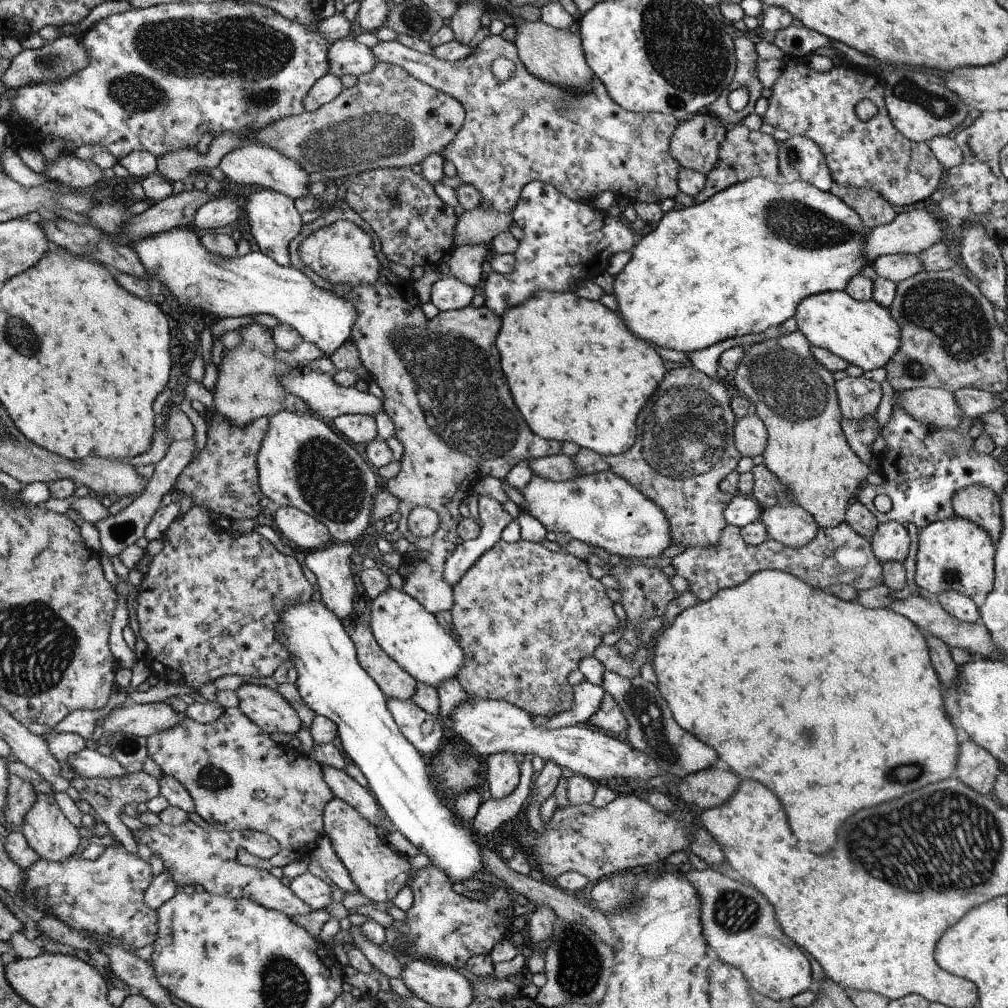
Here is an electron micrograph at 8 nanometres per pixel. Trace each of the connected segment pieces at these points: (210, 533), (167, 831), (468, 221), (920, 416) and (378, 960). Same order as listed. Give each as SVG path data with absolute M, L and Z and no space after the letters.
M194 507L183 516L176 518L164 533L164 548L157 554L149 565L148 573L144 574L143 581L138 587L137 598L137 619L139 622L139 632L147 644L147 651L143 659L153 675L159 679L165 679L183 686L185 691L202 687L207 683L213 683L216 679L226 675L238 675L250 678L271 678L280 666L280 662L288 660L288 649L279 640L279 624L281 614L292 603L307 603L312 596L312 586L304 578L300 564L294 558L288 558L280 554L268 540L262 540L257 531L236 534L229 530L218 529L215 520L210 520L212 516L206 507Z
M188 820L181 825L169 825L160 821L156 825L144 825L143 829L132 831L135 841L146 845L153 854L158 854L173 881L186 888L202 886L213 895L231 899L248 899L264 908L286 913L289 917L296 914L310 914L313 909L284 886L280 879L274 878L269 870L256 870L250 865L242 866L236 862L236 846L240 844L240 831L205 830Z
M480 207L465 211L457 218L455 230L455 244L453 249L460 245L490 244L491 240L500 233L505 233L514 225L511 213L501 213L491 210L484 210Z
M914 387L894 392L895 404L902 407L914 420L931 428L954 429L964 417L954 392L946 389Z
M352 926L350 933L354 938L356 948L370 961L373 968L387 975L389 978L401 978L403 964L394 957L392 950L386 950L370 942L360 931L359 927Z

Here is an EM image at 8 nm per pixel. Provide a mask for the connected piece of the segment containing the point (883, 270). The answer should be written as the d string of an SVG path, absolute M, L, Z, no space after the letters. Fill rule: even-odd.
M915 254L880 255L871 265L878 277L891 280L896 284L923 270L922 261Z

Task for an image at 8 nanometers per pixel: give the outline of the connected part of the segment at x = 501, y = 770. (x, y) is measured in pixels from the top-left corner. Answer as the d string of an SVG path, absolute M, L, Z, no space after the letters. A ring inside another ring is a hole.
M511 752L488 755L484 770L486 797L502 798L508 796L518 786L520 778L519 763Z

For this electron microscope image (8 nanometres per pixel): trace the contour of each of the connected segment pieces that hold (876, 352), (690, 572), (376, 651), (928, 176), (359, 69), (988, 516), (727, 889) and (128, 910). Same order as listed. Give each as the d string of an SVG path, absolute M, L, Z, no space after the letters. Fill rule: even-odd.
M845 290L808 295L795 308L793 319L797 323L797 329L812 346L829 350L832 354L842 357L842 360L846 360L848 364L860 366L864 371L884 367L898 350L901 341L898 323L886 307L880 306L873 298L869 301L854 300L849 294L846 294Z
M844 520L834 528L821 527L818 534L800 548L787 547L770 538L758 546L752 546L742 538L737 526L727 524L717 545L690 547L672 557L671 565L678 576L688 580L694 596L699 601L707 601L718 591L745 583L755 572L766 569L787 572L812 588L823 591L834 585L850 585L858 591L865 591L883 584L881 563L874 554L871 541L854 532Z
M358 623L354 625L351 637L362 668L377 681L385 696L398 700L411 699L417 680L382 650L371 628Z
M806 57L785 58L782 74L775 80L771 90L763 122L791 136L800 135L812 139L823 150L834 183L875 190L894 206L910 206L922 202L943 186L946 169L934 156L928 143L908 140L892 124L885 103L884 82L877 74L864 69L846 68L840 62L835 62L828 72L818 72L810 68ZM866 98L874 102L878 112L865 122L858 118L854 108L860 100Z
M353 36L346 40L338 39L330 44L326 53L326 60L328 60L329 72L337 77L344 76L344 74L361 75L368 72L378 62L373 57L370 48L356 43Z
M968 485L952 495L951 503L956 515L986 529L996 546L1002 530L1000 499L987 486Z
M710 867L703 871L692 868L684 876L701 900L703 937L709 950L720 960L742 971L759 998L767 996L780 1001L792 998L812 986L814 978L808 958L776 926L772 906L758 889L736 882Z
M110 845L105 848L106 851L94 861L84 859L84 857L80 855L74 855L69 859L64 859L63 861L55 861L55 860L46 860L38 857L36 862L33 862L28 868L22 869L25 877L23 878L23 889L21 890L22 896L14 896L14 898L19 897L20 907L28 906L28 908L35 908L36 910L41 910L45 915L48 915L50 919L56 920L56 922L60 922L60 924L64 924L69 926L71 929L77 931L85 931L86 933L96 934L100 939L106 938L118 938L120 942L124 942L124 944L128 944L131 946L132 950L140 948L142 946L146 946L146 944L153 944L154 939L157 938L157 909L151 909L149 906L146 906L146 903L143 900L143 893L150 886L150 880L152 880L152 870L150 870L150 864L145 860L142 860L138 854L132 855L128 854L123 846L115 847Z

